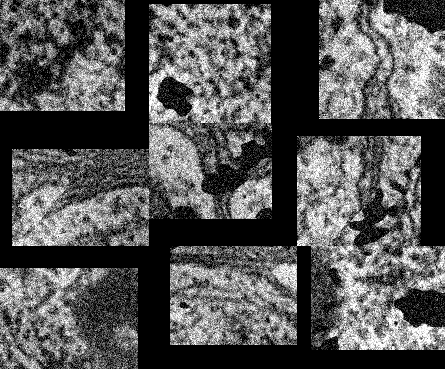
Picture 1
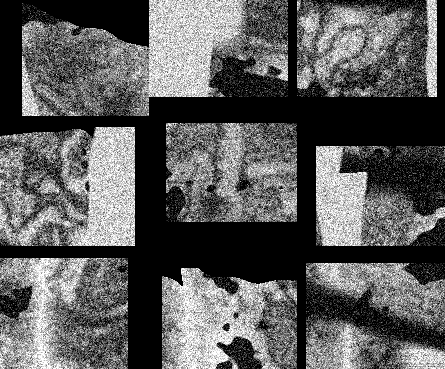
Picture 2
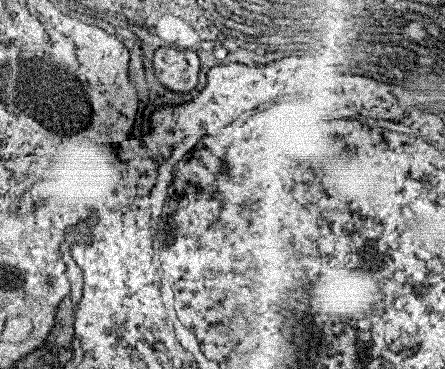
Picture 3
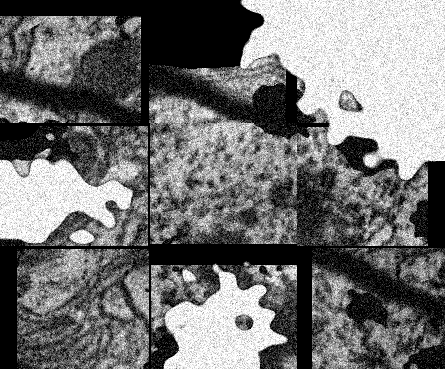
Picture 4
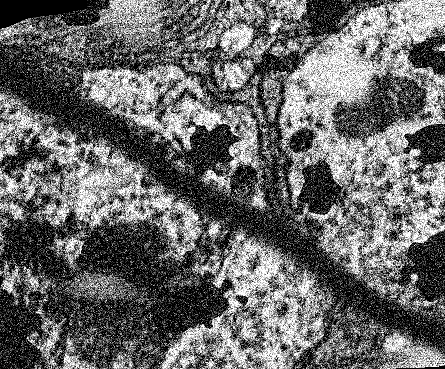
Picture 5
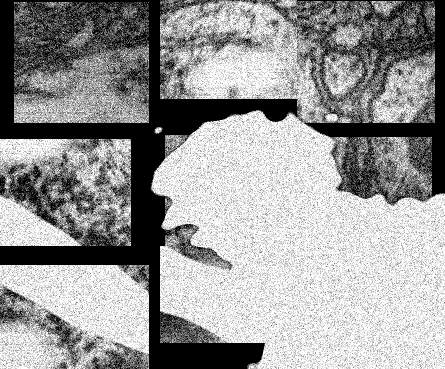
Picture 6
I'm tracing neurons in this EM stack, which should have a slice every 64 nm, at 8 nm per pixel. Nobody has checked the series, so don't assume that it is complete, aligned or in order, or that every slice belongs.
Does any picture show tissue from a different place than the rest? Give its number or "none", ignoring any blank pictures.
2

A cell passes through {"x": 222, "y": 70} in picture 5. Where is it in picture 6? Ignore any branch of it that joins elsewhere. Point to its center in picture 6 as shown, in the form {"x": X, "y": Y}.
{"x": 342, "y": 72}

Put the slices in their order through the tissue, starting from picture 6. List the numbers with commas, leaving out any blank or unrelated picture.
6, 3, 1, 4, 5

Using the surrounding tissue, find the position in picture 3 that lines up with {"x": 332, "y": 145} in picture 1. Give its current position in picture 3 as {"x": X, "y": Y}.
{"x": 98, "y": 133}

